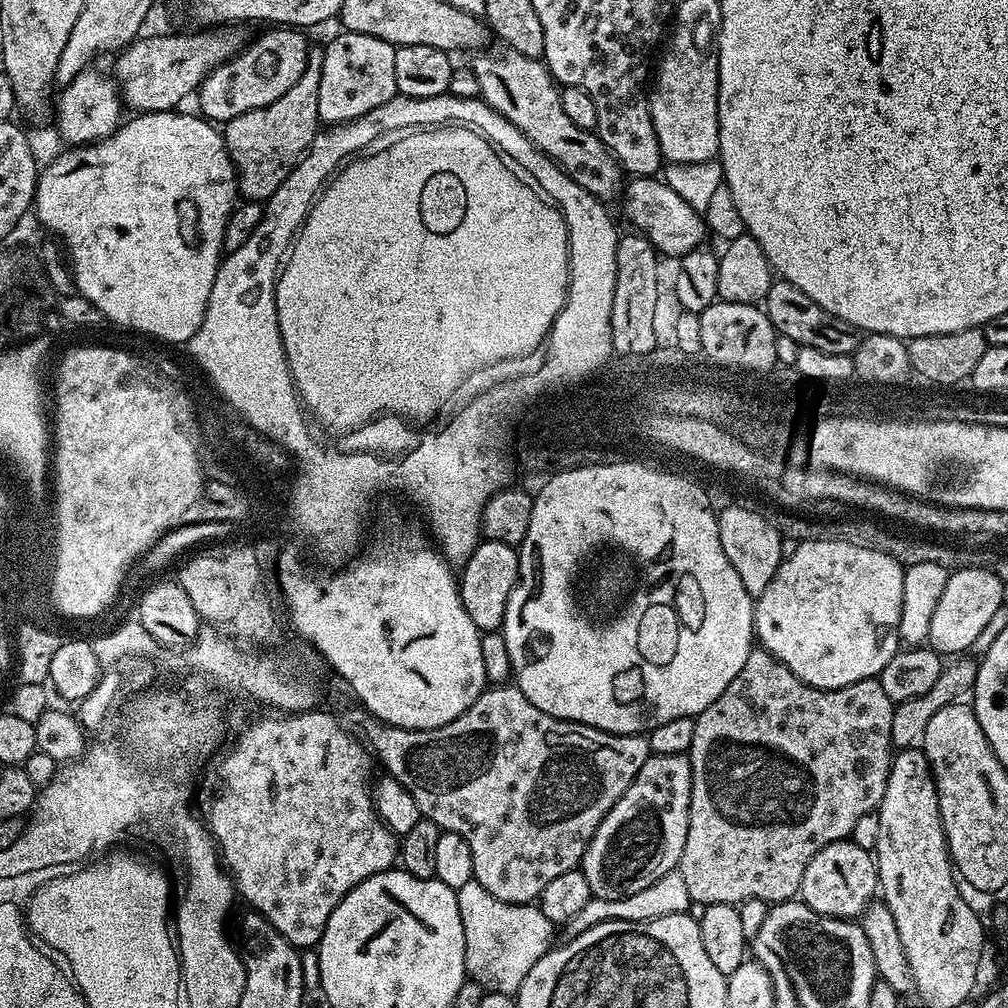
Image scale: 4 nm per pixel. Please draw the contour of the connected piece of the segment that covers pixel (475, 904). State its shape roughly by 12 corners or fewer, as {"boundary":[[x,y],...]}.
{"boundary":[[476,879],[455,889],[465,973],[519,992],[550,950],[535,903],[502,902]]}

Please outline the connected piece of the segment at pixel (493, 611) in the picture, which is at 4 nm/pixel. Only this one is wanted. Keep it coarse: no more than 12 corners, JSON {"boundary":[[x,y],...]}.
{"boundary":[[485,539],[458,591],[481,633],[503,625],[520,578],[517,549]]}

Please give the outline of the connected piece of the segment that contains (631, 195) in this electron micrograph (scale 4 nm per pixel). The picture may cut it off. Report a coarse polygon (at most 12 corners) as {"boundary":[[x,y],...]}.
{"boundary":[[635,177],[626,216],[661,255],[683,258],[705,219],[661,179]]}

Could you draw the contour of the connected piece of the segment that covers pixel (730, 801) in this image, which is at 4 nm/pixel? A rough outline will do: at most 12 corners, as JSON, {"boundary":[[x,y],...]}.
{"boundary":[[752,650],[695,717],[697,905],[791,900],[877,811],[879,679]]}

